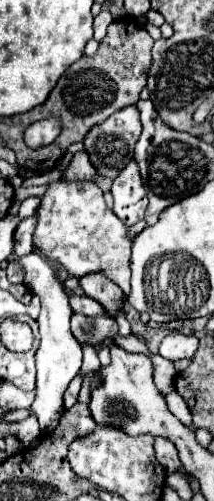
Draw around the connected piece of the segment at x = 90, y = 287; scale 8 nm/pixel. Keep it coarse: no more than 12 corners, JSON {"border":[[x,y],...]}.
{"border":[[101,273],[79,285],[113,319],[123,311],[123,293]]}

